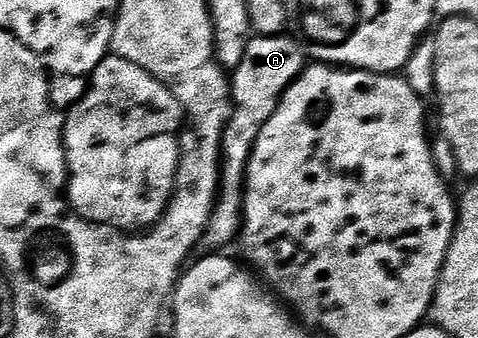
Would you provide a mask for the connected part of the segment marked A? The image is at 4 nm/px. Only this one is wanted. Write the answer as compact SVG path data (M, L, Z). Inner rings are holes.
M255 35L248 42L248 50L244 50L244 62L232 70L230 82L230 98L232 107L230 120L226 123L226 129L222 132L222 162L220 165L220 195L215 203L214 212L210 216L210 222L206 232L202 236L201 247L206 250L222 250L225 244L230 244L239 239L242 218L244 215L244 193L246 190L246 168L250 164L250 155L256 146L256 138L260 138L260 130L276 114L276 106L282 101L282 95L290 89L290 84L302 69L307 67L308 57L302 51L301 44L293 35L281 36Z

